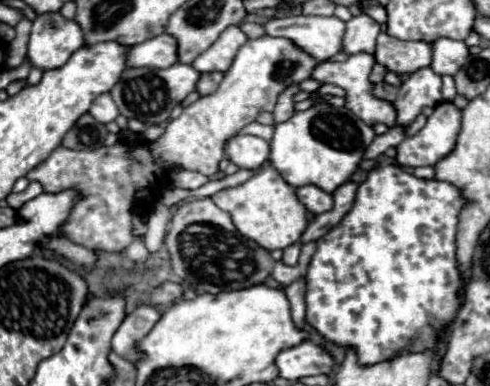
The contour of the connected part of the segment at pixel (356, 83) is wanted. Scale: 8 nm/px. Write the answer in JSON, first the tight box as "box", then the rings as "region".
{"box":[311,52,395,126],"region":[[[361,52],[361,54],[349,56],[349,58],[343,60],[343,62],[321,62],[321,64],[315,68],[315,72],[311,74],[311,78],[319,80],[319,82],[331,82],[331,84],[337,84],[337,86],[345,88],[345,92],[347,92],[347,96],[345,96],[347,108],[349,108],[355,116],[359,116],[365,124],[373,126],[373,124],[377,124],[377,122],[383,122],[383,124],[391,126],[391,124],[395,124],[395,110],[393,110],[393,104],[389,104],[389,102],[385,102],[385,100],[377,100],[377,98],[371,96],[369,74],[371,74],[373,64],[375,64],[375,58],[369,56],[369,54],[365,54],[365,52]]]}

